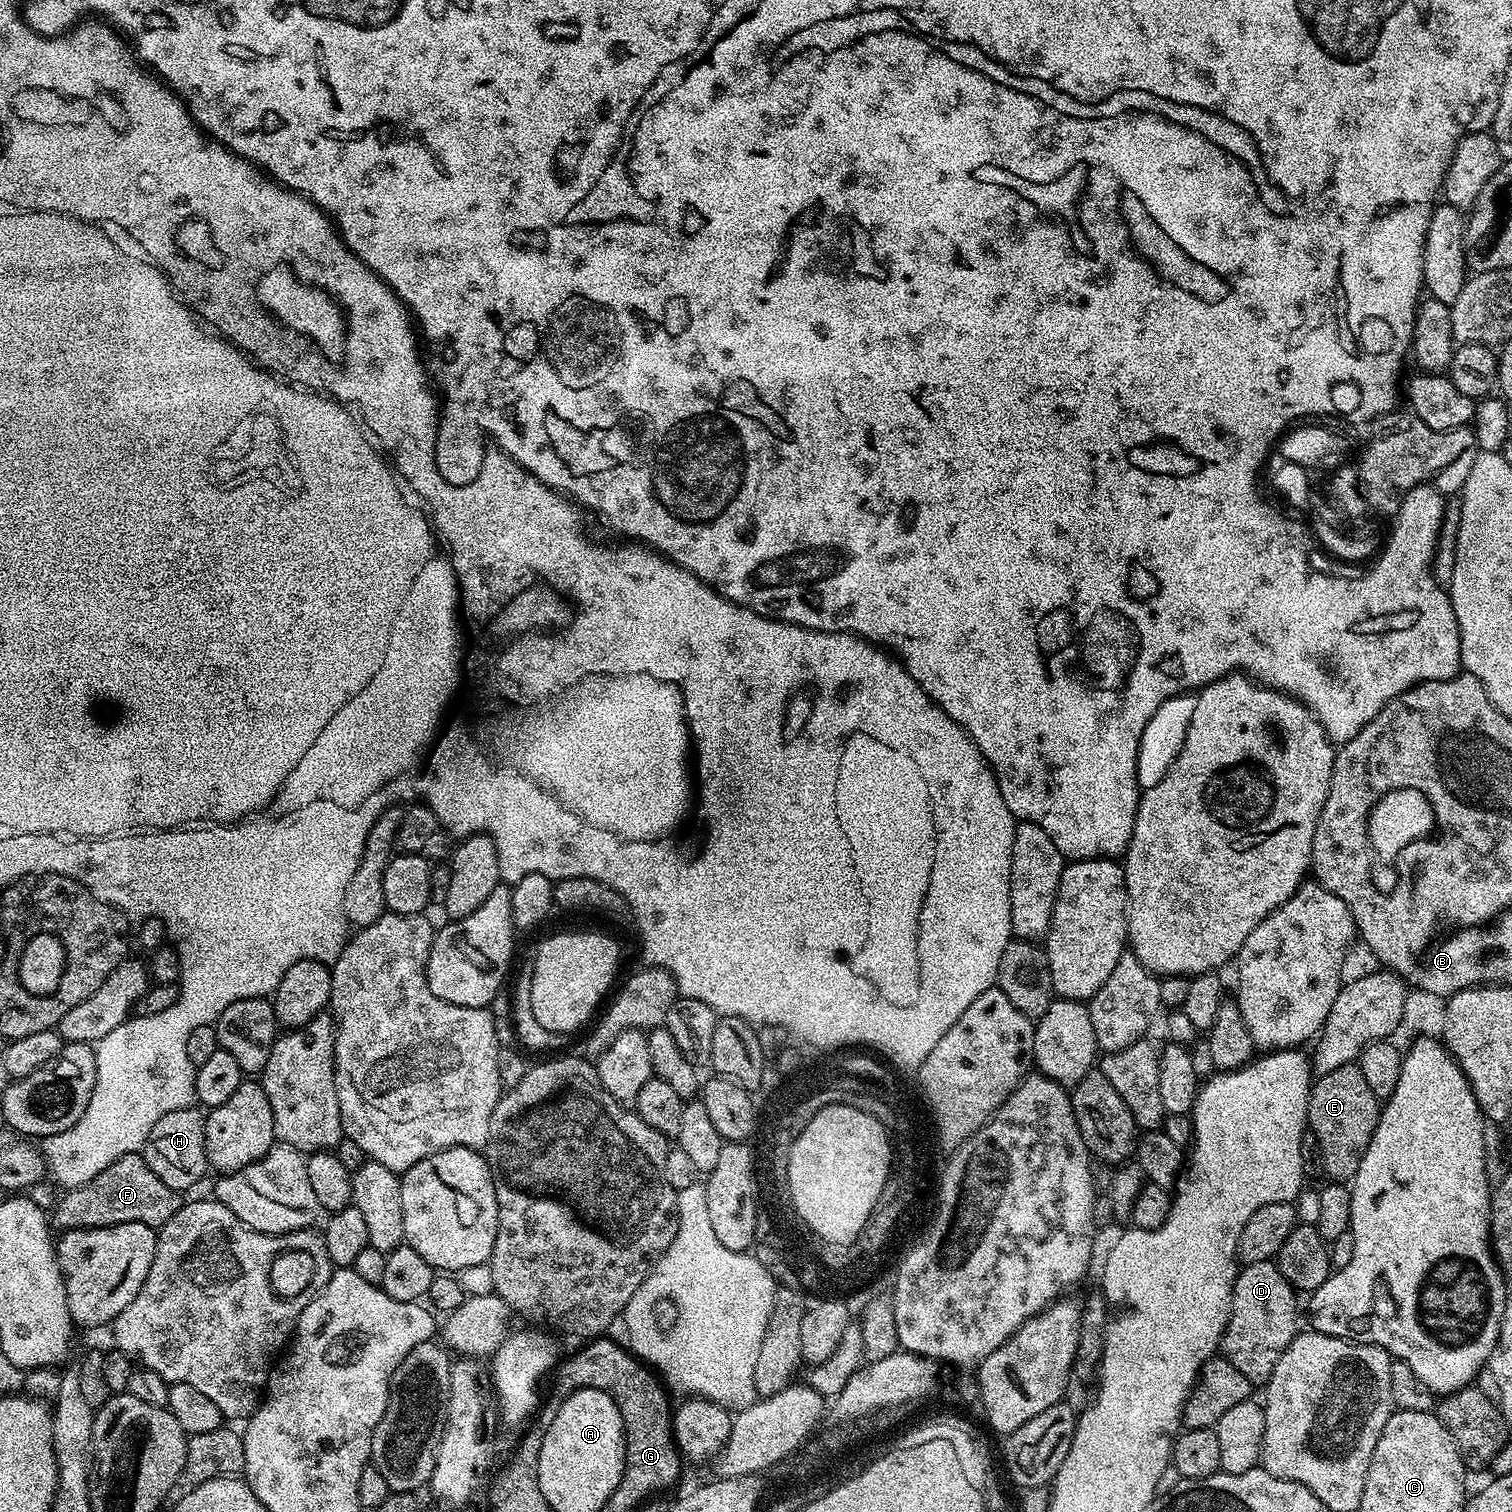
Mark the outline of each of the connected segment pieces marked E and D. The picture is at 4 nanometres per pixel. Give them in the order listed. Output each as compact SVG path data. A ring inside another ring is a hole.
M1355 1063L1338 1066L1330 1074L1316 1076L1308 1099L1308 1128L1321 1147L1323 1175L1332 1182L1350 1182L1366 1154L1366 1146L1374 1138L1382 1107L1381 1100L1366 1086L1362 1070Z
M1272 1260L1246 1264L1237 1271L1232 1287L1232 1309L1222 1341L1222 1356L1238 1366L1253 1385L1267 1385L1270 1374L1274 1374L1274 1366L1278 1366L1278 1358L1282 1358L1286 1346L1290 1346L1301 1327L1302 1308L1296 1305L1296 1297L1297 1290Z

